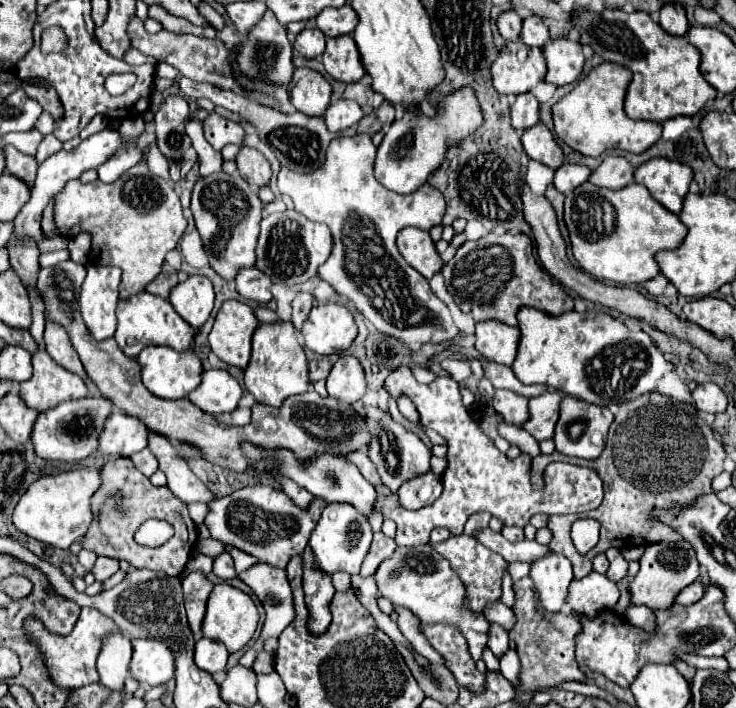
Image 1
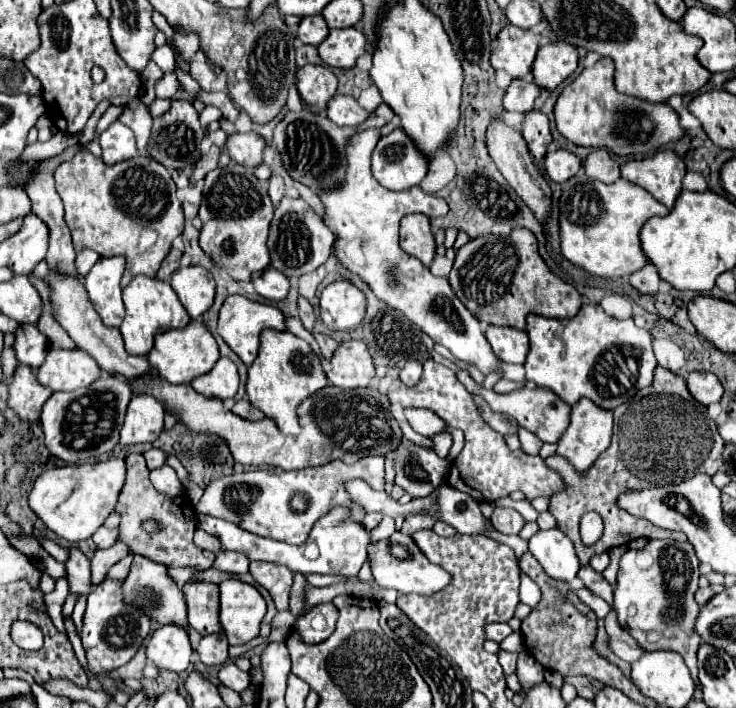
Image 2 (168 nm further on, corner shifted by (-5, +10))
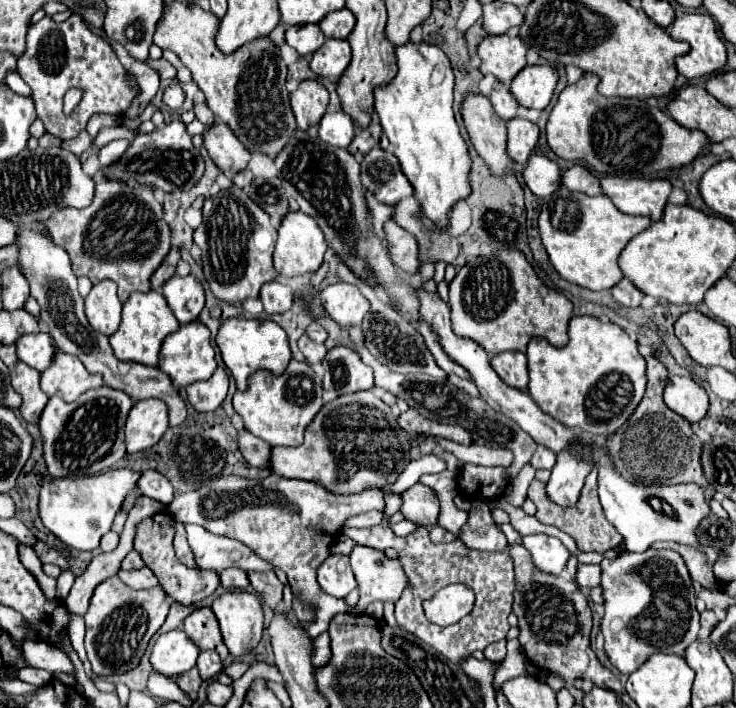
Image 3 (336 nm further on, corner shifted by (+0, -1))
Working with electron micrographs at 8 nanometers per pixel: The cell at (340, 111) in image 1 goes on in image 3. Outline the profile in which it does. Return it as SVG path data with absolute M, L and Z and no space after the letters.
M327 112L319 122L319 138L329 146L347 148L355 136L355 124L345 112Z

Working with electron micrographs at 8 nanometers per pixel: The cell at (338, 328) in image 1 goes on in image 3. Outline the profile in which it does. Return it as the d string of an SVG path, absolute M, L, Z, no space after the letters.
M345 282L327 286L319 296L329 318L341 328L361 326L363 316L369 312L369 300L359 292L359 288Z

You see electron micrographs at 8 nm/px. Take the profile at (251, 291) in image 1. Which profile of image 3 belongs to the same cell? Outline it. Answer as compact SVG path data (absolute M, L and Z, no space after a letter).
M273 280L273 282L267 282L263 288L261 288L261 294L259 294L263 306L265 306L265 312L267 314L283 314L291 308L293 304L293 294L291 294L291 288Z

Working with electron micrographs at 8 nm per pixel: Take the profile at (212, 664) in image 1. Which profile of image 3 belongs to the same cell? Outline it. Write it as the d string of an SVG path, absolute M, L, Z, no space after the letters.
M205 650L205 652L199 654L199 658L197 658L197 670L199 670L199 674L201 674L203 680L219 674L221 668L223 668L223 664L221 664L221 658L219 658L217 652Z

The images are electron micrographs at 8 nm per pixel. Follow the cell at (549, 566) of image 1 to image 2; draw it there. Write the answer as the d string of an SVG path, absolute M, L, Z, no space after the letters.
M546 529L538 531L528 541L530 553L538 559L538 563L544 567L544 571L554 579L574 581L580 561L576 557L572 541L558 529Z

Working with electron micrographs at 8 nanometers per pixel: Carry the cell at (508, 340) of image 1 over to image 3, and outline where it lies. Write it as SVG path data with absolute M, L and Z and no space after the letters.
M501 352L491 358L491 368L503 378L505 384L527 390L527 356L523 352Z

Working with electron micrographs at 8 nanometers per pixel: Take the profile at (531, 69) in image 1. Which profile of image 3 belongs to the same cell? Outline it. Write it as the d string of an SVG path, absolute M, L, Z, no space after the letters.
M487 36L479 44L479 56L483 60L481 74L493 74L503 84L511 84L511 80L525 68L527 46L519 36Z

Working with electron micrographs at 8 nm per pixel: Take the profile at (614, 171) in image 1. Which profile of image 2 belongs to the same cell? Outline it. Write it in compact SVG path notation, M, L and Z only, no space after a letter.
M606 149L592 151L582 161L582 169L588 177L598 179L602 183L612 183L612 181L620 179L620 165L610 157L610 153Z

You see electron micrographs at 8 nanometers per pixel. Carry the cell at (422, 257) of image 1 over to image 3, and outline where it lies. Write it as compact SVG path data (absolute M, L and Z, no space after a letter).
M395 222L385 224L385 234L387 234L387 242L389 242L391 262L409 274L415 274L421 266L417 238L411 232L407 232L405 228L397 226Z

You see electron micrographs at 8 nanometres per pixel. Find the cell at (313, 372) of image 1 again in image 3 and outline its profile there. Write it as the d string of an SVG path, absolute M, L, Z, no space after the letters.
M303 334L299 338L299 350L303 352L303 356L307 358L309 364L319 364L325 358L325 354L327 354L327 348L323 344L317 344L317 342L309 340L307 334Z

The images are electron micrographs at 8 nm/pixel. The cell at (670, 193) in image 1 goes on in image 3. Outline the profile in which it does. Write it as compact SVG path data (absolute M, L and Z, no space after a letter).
M603 176L603 194L625 214L641 214L651 220L663 216L667 198L671 194L671 182L661 178L625 178L625 176Z

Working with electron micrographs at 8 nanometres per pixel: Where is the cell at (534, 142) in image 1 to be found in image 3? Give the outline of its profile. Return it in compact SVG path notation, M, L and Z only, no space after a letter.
M513 118L507 122L507 154L521 166L527 164L531 152L537 148L539 142L539 126L525 120L525 118Z

